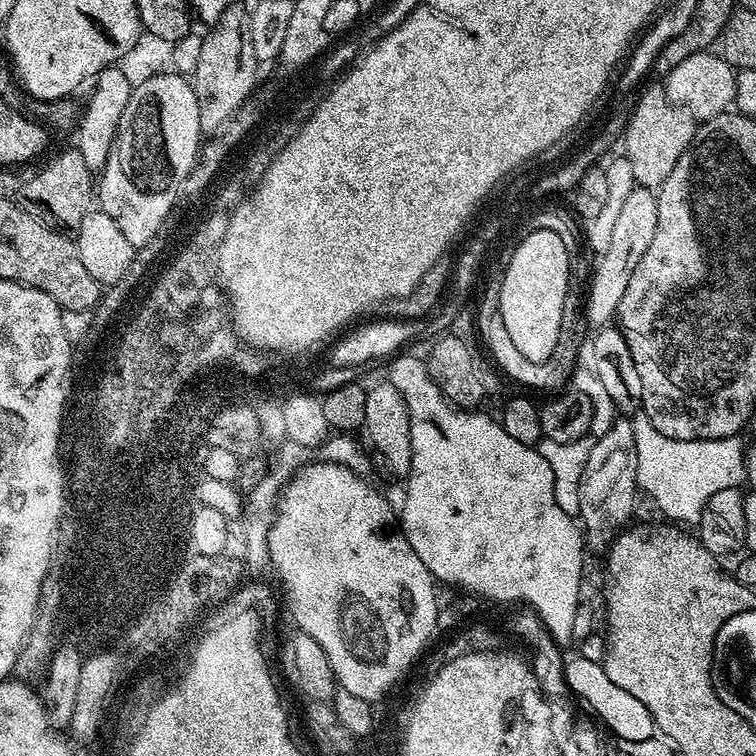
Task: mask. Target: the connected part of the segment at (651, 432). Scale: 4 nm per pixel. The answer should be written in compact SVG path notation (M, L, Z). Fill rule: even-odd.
M640 410L631 417L634 426L634 446L638 454L636 482L644 492L669 516L669 521L680 526L699 525L702 510L718 490L740 488L748 464L744 461L743 439L728 440L675 440L658 434Z

